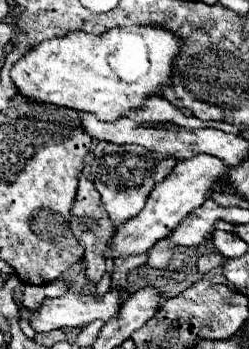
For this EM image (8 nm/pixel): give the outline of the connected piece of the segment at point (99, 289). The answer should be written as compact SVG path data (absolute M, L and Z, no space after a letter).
M109 259L107 261L107 273L105 273L105 277L99 281L96 287L96 295L103 296L105 295L111 288L111 269L113 269L113 261Z

